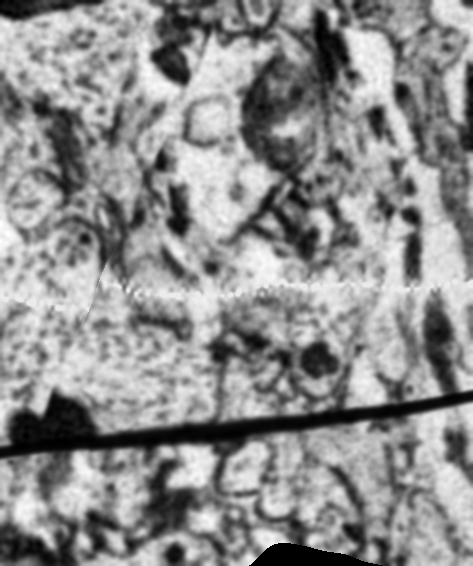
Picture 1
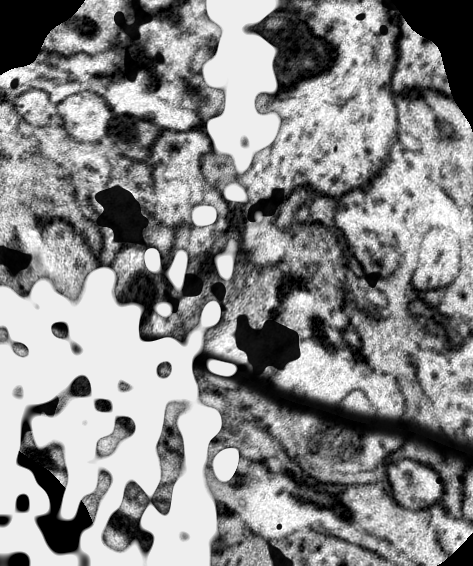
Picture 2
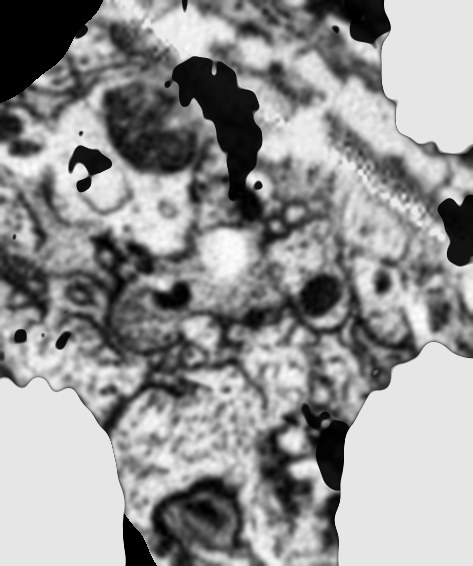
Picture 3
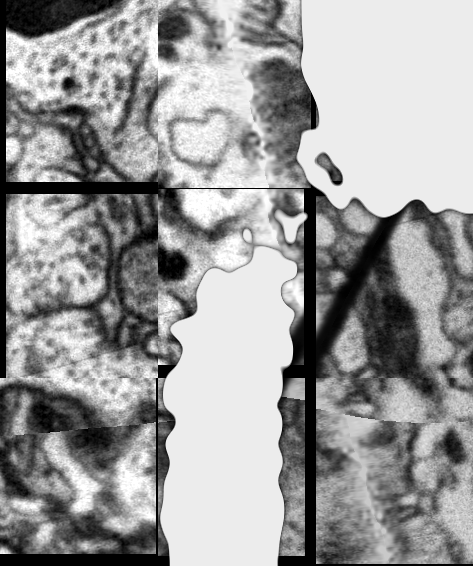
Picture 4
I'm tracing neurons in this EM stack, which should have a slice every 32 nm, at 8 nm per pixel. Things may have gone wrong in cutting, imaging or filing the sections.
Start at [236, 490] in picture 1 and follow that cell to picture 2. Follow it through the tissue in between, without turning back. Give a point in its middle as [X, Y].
[83, 111]

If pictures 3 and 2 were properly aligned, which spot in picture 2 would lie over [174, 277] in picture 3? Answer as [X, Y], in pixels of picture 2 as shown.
[291, 315]

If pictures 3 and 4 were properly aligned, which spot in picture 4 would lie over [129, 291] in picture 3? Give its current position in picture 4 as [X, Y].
[155, 244]

